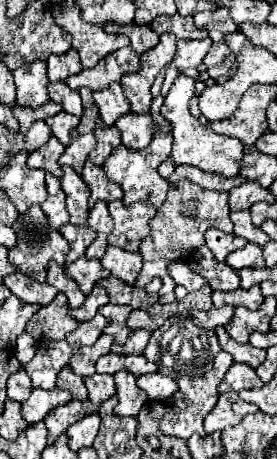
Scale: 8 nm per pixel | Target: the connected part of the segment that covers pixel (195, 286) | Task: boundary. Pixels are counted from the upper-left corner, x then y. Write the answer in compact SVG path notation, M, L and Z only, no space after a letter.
M175 262L175 264L171 264L169 274L173 276L173 280L175 280L177 284L185 286L185 288L187 288L187 292L199 290L199 288L203 288L203 286L207 284L207 280L205 280L203 276L197 276L195 272L191 272L191 270L187 268L187 264L185 264L185 262Z

